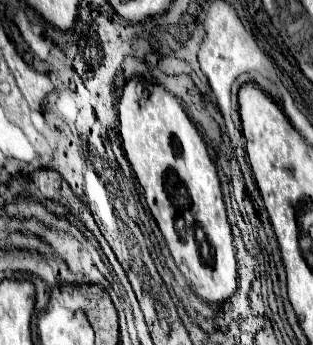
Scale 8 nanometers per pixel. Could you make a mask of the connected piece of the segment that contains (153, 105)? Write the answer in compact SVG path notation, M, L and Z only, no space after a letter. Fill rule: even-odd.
M130 79L118 103L118 119L120 119L122 149L132 165L138 183L144 189L146 205L166 239L166 245L176 261L176 267L182 271L190 289L202 301L206 303L226 301L238 287L236 249L232 245L232 233L226 219L226 207L220 191L216 165L212 163L206 151L206 143L202 141L200 133L184 113L180 101L158 83L142 83L138 79ZM178 219L182 219L184 225L180 223L176 225Z

